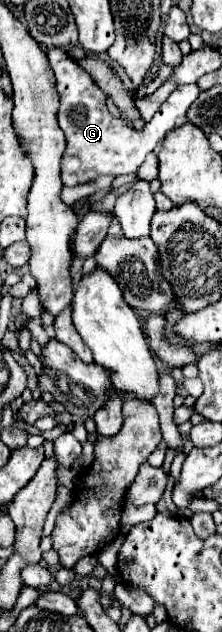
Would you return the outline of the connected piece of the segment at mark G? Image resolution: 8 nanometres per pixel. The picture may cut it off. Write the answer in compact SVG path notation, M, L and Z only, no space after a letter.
M51 48L47 52L49 64L57 78L57 94L61 98L59 106L59 126L65 132L67 148L65 156L61 158L61 180L65 186L79 186L97 180L103 174L109 174L113 178L121 174L133 174L143 164L145 156L151 150L157 150L161 140L165 138L167 130L173 130L177 126L177 118L185 116L193 100L199 96L197 84L187 84L171 92L171 96L161 104L153 120L137 132L135 128L129 128L125 120L113 118L107 110L105 94L93 84L93 78L73 60L69 54L61 48Z

